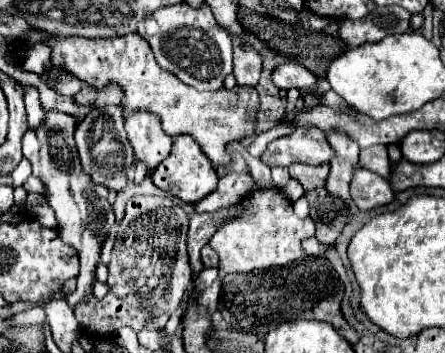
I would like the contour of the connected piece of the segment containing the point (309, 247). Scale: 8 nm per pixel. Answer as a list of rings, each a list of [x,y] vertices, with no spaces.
[[[315,237],[305,239],[302,241],[301,246],[307,255],[312,256],[323,256],[328,249],[335,249],[335,245],[327,246],[321,244]]]

